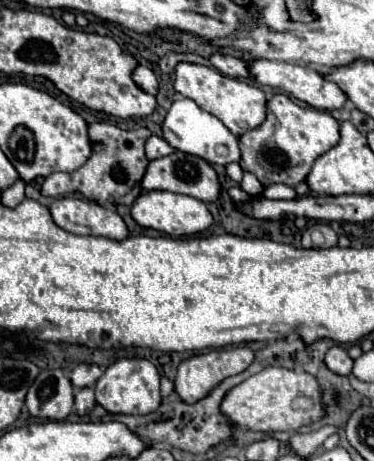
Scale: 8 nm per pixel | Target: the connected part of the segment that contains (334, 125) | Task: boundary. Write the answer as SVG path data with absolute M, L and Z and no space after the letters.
M277 93L277 95L273 95L273 99L267 101L267 117L265 117L265 121L257 129L247 131L239 139L239 145L241 145L241 151L243 151L243 159L245 159L245 147L249 147L249 141L255 141L257 153L263 147L279 147L283 151L297 151L295 157L291 157L291 161L297 163L295 167L281 169L279 173L269 171L269 173L275 175L275 181L281 181L281 183L287 183L287 185L297 185L297 183L301 183L307 177L313 161L319 155L323 155L325 151L329 151L339 141L339 121L335 121L325 111L311 109L311 107L301 107L301 105L293 103L287 95Z

